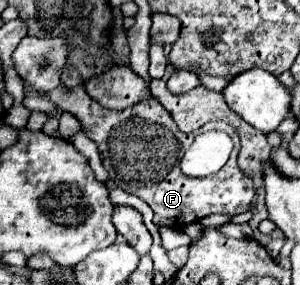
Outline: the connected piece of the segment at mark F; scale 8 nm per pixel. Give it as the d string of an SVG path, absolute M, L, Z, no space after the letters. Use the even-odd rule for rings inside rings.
M82 85L74 87L70 93L66 93L62 87L56 87L56 91L52 91L48 97L64 111L70 111L82 123L82 131L98 145L108 177L126 193L132 193L146 201L154 211L154 223L158 227L180 229L182 225L196 223L212 213L238 215L250 211L256 193L252 179L248 179L236 165L240 139L228 123L210 121L194 132L182 133L176 123L172 123L168 111L164 111L164 107L160 107L154 97L148 97L146 101L140 101L122 111L114 111L104 109L96 101L92 101ZM210 129L226 131L234 141L228 163L216 175L204 179L184 179L184 173L180 171L180 155L184 155L192 139Z

